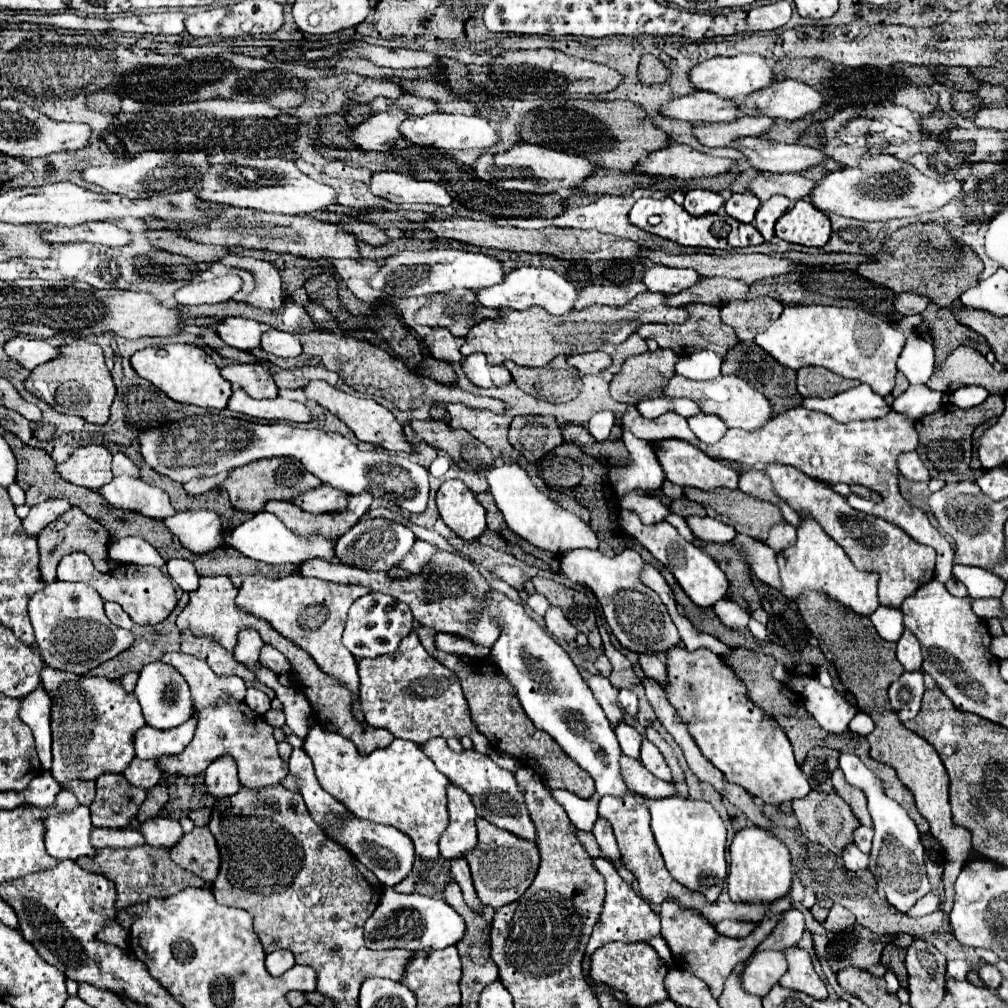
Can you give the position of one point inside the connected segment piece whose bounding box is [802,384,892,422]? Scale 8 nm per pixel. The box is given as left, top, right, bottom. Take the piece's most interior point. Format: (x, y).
(860, 403)

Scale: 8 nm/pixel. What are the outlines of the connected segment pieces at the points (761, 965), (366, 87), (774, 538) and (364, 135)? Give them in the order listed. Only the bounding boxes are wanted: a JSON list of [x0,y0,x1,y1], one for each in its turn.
[[742,950,786,996],[348,78,404,104],[766,522,796,552],[348,106,408,152]]

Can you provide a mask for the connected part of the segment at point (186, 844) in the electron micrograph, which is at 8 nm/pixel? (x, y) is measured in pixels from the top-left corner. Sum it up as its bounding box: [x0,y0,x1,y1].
[170,826,220,884]

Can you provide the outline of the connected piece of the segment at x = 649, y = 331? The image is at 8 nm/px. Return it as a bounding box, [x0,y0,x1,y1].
[636,304,738,358]

